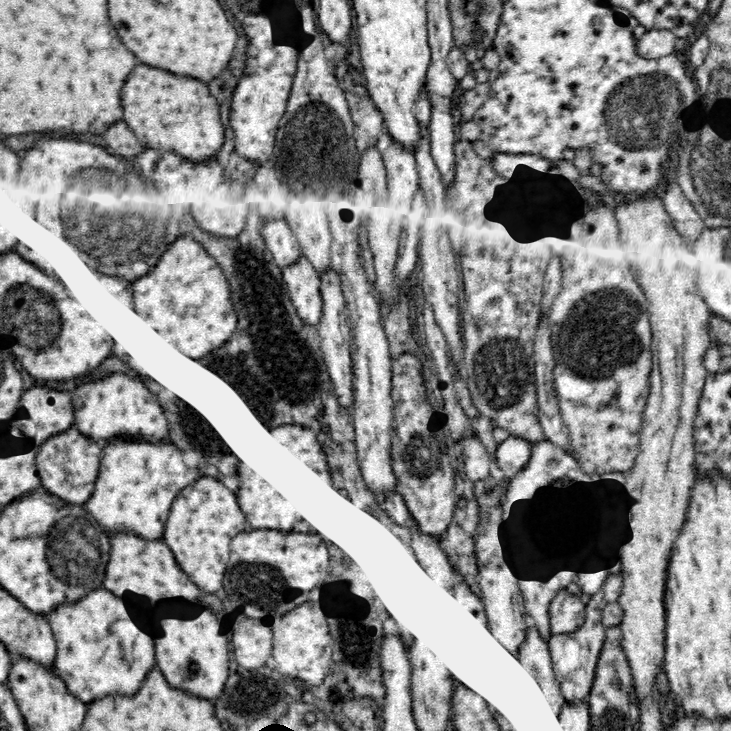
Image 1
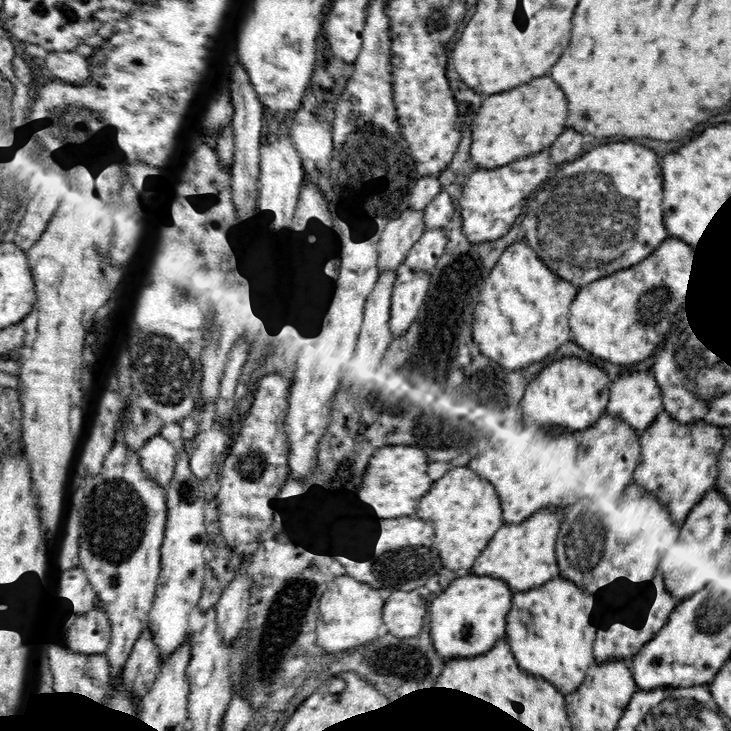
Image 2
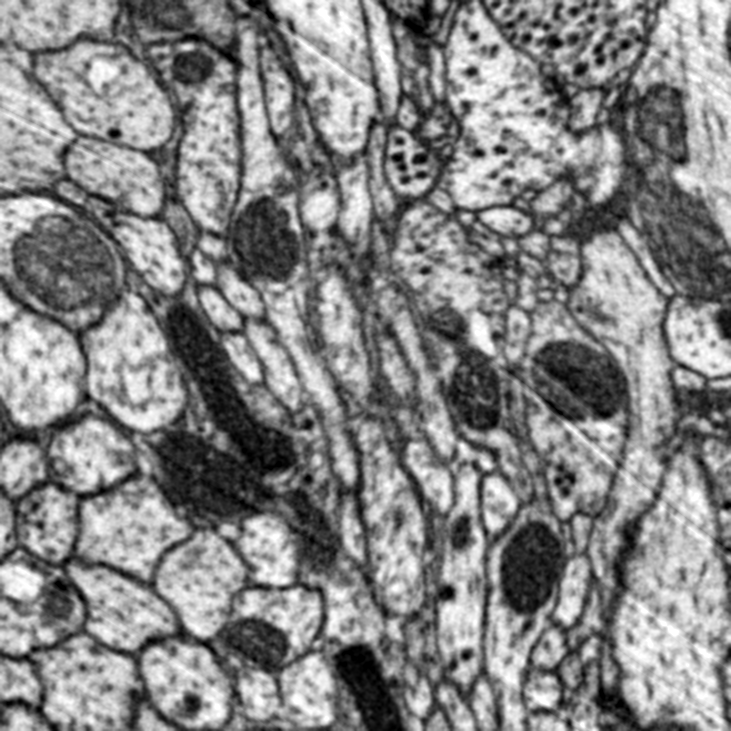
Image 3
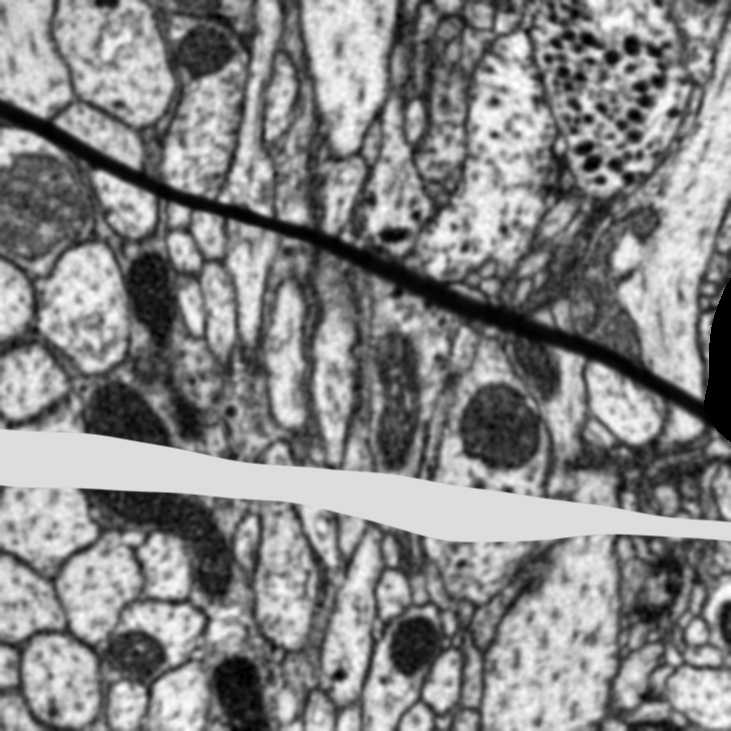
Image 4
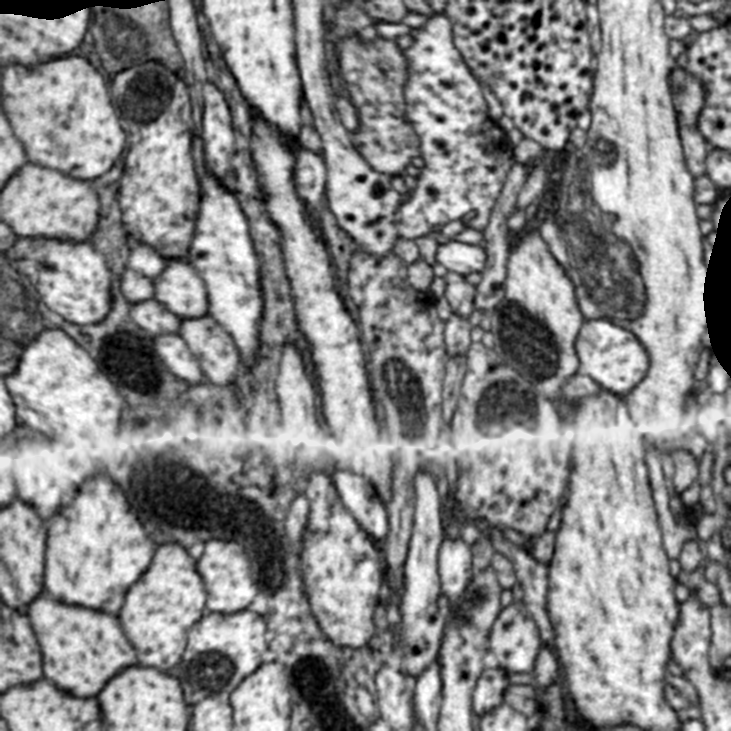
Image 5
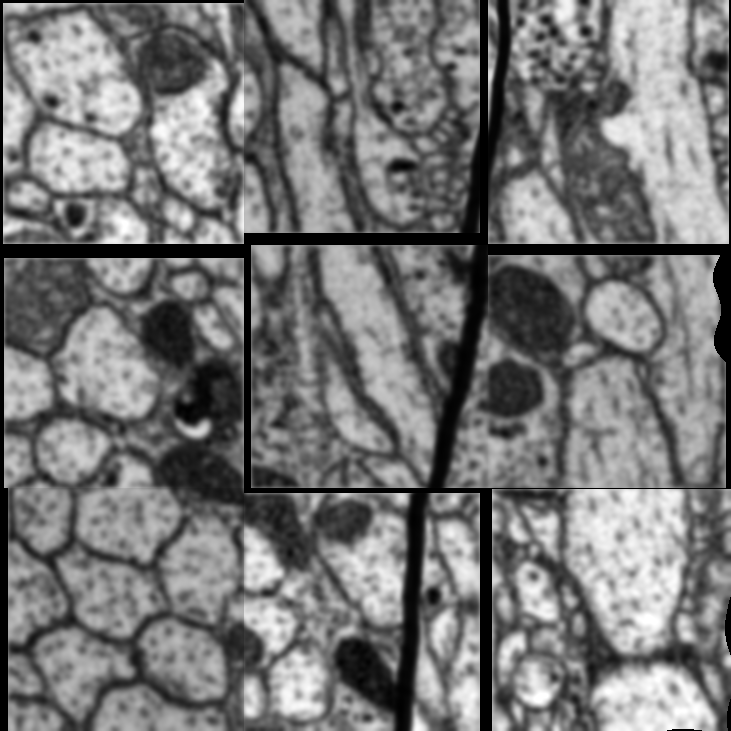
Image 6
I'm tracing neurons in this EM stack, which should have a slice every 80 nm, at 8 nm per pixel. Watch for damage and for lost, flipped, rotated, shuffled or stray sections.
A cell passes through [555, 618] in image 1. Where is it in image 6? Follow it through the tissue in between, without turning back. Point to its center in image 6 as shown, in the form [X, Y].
[539, 680]

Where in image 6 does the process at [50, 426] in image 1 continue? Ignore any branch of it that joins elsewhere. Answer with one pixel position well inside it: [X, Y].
[9, 462]

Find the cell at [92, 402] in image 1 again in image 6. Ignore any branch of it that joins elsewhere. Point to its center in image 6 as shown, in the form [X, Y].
[69, 451]

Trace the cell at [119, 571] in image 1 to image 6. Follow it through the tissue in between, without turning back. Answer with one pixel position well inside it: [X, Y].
[113, 600]

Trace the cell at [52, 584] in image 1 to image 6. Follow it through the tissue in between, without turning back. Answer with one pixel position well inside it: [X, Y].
[18, 596]

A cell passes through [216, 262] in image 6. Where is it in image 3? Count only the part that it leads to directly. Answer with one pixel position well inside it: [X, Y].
[232, 285]

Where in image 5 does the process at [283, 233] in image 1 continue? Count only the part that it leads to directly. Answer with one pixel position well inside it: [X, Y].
[152, 315]

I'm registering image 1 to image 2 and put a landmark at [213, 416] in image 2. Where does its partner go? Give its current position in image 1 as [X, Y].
[459, 414]

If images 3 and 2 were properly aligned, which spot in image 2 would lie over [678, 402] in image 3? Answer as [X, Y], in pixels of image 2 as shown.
[24, 356]

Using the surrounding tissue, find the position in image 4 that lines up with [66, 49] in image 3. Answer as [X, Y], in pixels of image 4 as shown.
[92, 4]

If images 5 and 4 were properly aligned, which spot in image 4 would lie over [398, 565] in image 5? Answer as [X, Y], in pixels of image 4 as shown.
[341, 586]

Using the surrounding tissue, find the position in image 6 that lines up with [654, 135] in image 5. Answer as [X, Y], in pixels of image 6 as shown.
[671, 77]

